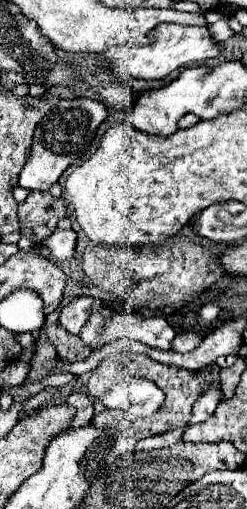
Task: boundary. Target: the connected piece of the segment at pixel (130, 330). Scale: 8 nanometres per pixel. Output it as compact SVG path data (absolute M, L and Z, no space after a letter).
M102 307L92 313L90 321L80 333L80 339L92 349L120 337L128 337L170 353L176 331L168 325L166 319L160 317L124 317L122 313L110 313Z

